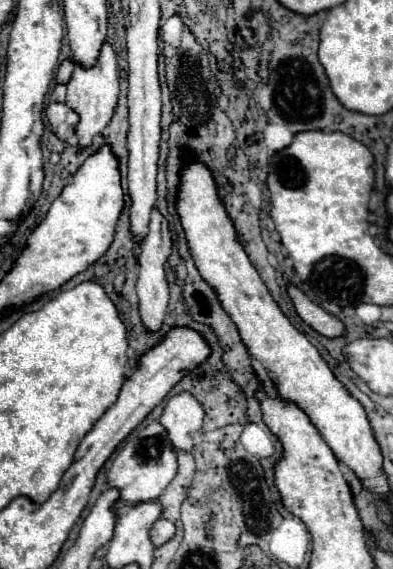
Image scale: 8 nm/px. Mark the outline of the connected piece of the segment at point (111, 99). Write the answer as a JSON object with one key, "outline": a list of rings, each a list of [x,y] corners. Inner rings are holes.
{"outline":[[[109,42],[101,46],[101,56],[97,58],[97,64],[91,68],[83,68],[81,64],[75,64],[73,76],[67,84],[67,104],[81,116],[77,124],[77,138],[81,146],[89,146],[91,140],[109,124],[113,118],[113,112],[117,108],[119,98],[119,72],[117,72],[117,56]]]}

